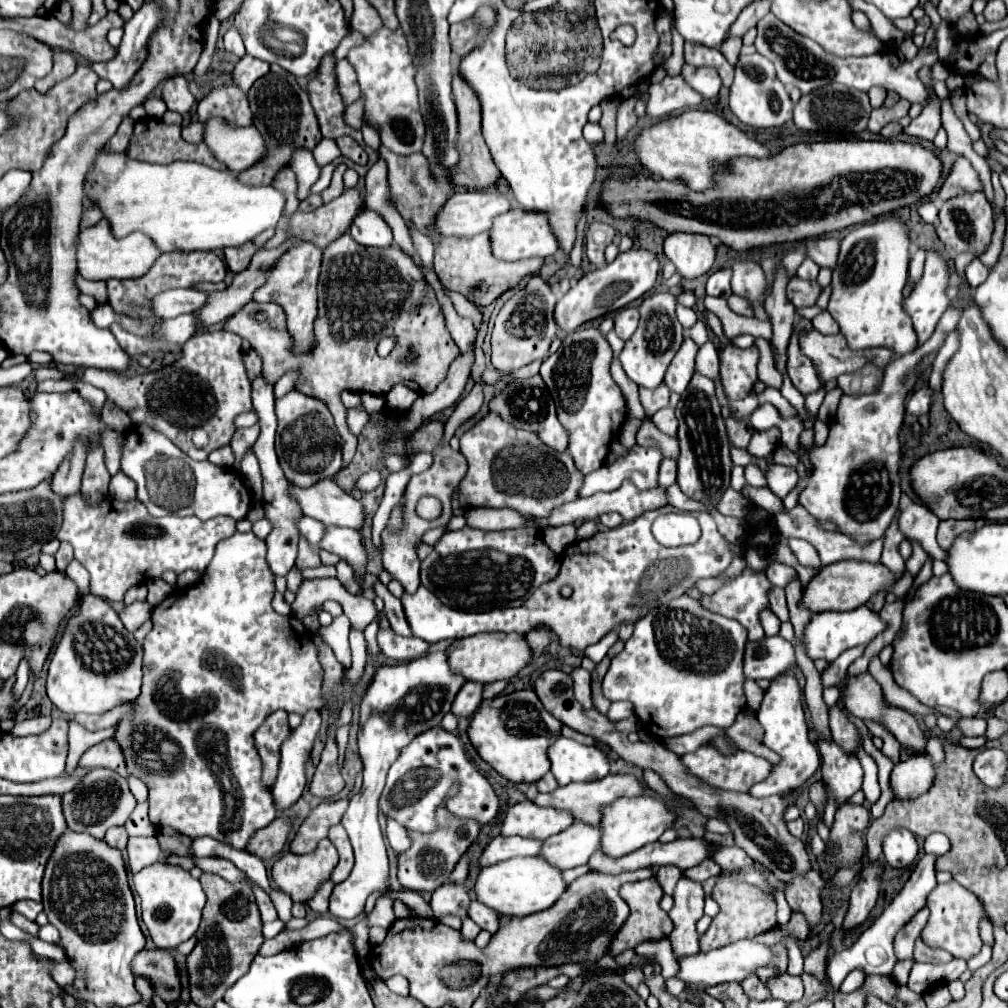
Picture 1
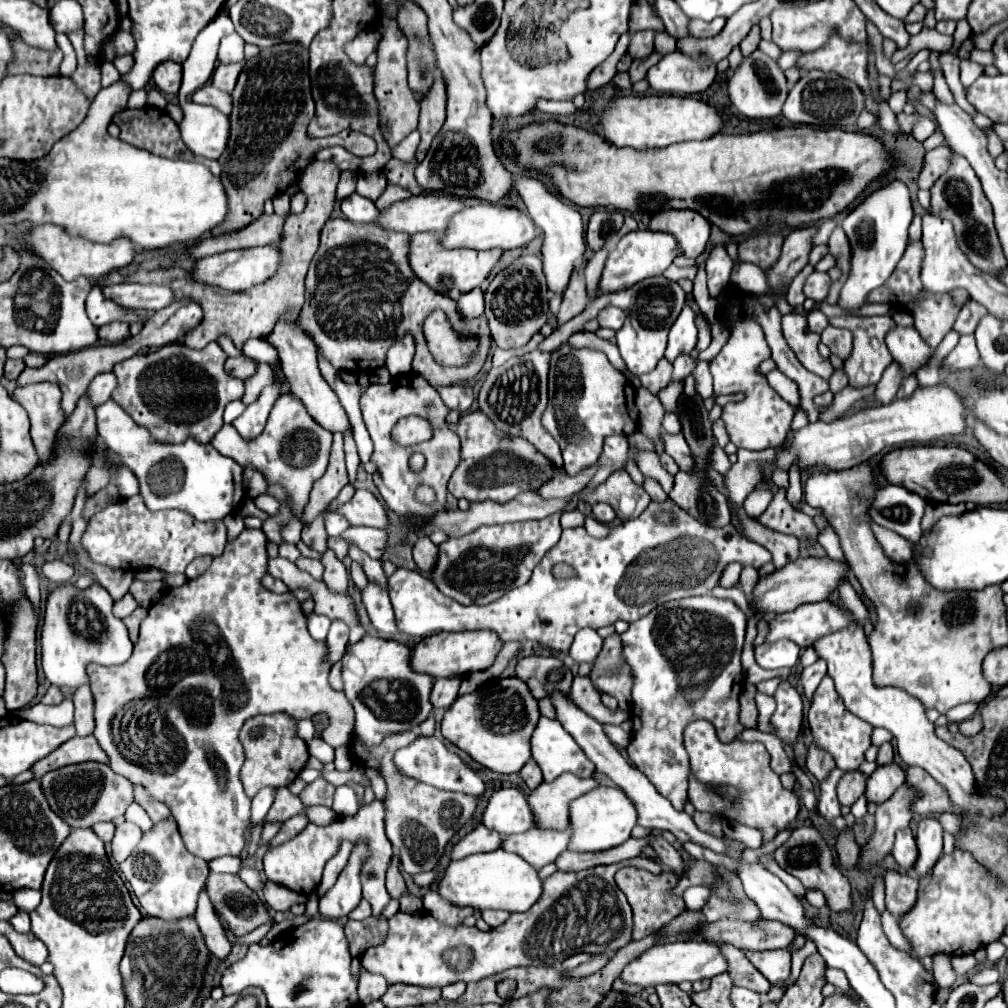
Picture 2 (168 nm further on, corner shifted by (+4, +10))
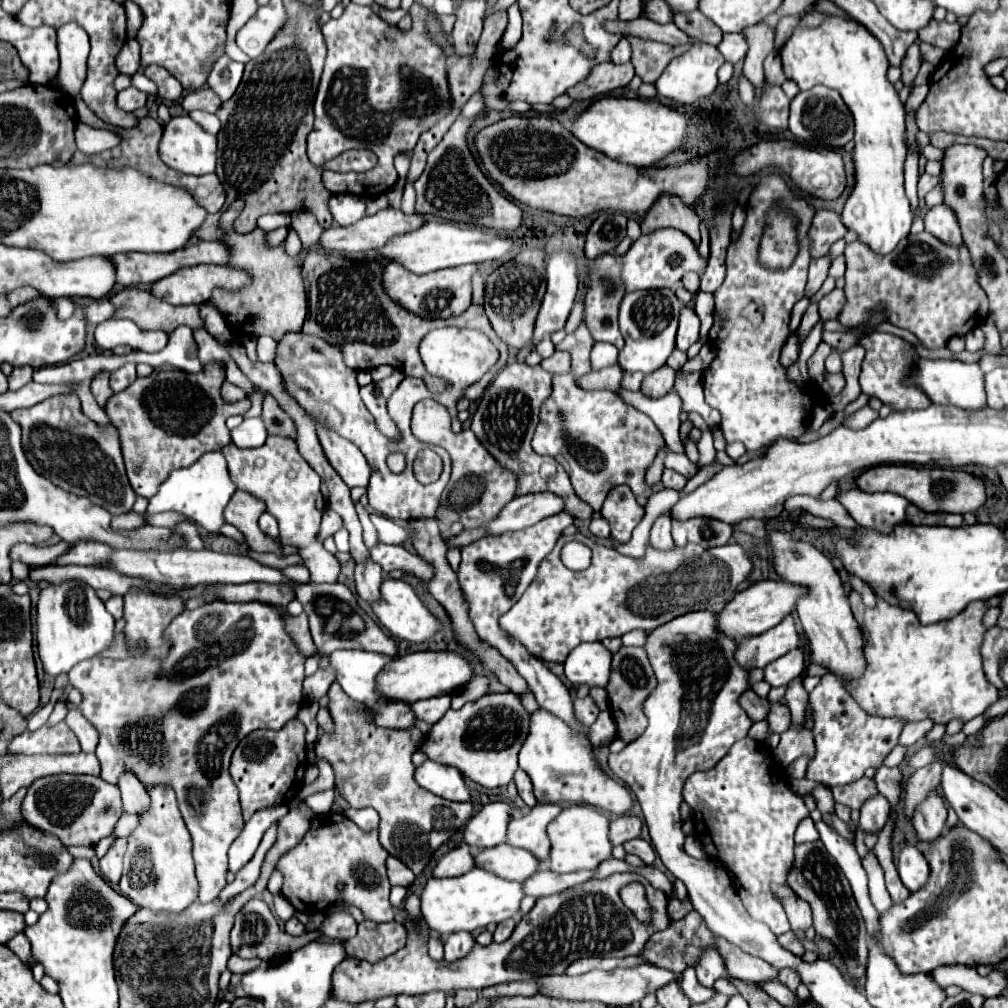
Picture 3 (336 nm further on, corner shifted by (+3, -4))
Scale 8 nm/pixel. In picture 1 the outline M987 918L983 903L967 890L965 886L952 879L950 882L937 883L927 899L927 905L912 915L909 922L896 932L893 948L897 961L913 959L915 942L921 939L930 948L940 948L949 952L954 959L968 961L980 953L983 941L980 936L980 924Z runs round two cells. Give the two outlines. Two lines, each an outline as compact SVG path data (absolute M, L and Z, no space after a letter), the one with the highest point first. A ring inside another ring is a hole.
M952 879L950 882L937 883L928 896L927 906L929 907L929 919L919 936L926 946L934 949L940 948L940 950L949 952L954 959L965 961L980 953L983 941L979 927L981 921L987 918L987 912L977 895Z
M925 905L920 911L912 915L909 922L896 932L894 936L893 948L897 961L913 959L915 942L918 941L923 926L929 919L929 907Z

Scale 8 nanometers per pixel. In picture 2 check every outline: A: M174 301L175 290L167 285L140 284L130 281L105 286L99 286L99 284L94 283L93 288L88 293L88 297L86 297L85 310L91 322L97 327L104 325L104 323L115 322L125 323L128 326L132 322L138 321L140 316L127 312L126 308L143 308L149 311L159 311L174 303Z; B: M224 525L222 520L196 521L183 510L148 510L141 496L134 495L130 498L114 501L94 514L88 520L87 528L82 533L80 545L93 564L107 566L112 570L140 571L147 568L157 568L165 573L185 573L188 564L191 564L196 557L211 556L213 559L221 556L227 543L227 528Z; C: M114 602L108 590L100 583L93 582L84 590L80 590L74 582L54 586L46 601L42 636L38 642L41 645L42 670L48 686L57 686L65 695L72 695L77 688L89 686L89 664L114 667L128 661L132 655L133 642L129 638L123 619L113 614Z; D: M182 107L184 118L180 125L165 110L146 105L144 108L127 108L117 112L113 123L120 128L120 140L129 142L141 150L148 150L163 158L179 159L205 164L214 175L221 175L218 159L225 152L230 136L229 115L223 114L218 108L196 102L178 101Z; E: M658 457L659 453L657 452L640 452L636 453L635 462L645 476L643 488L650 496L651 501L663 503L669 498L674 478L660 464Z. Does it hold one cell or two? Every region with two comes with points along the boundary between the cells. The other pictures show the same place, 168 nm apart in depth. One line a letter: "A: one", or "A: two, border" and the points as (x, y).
A: two, border (101, 286), (101, 292), (107, 298), (125, 308)
B: one
C: one
D: two, border (179, 125), (179, 134), (183, 143), (190, 150), (199, 155), (216, 159)
E: two, border (645, 477), (649, 476), (655, 479), (661, 488), (668, 493)

